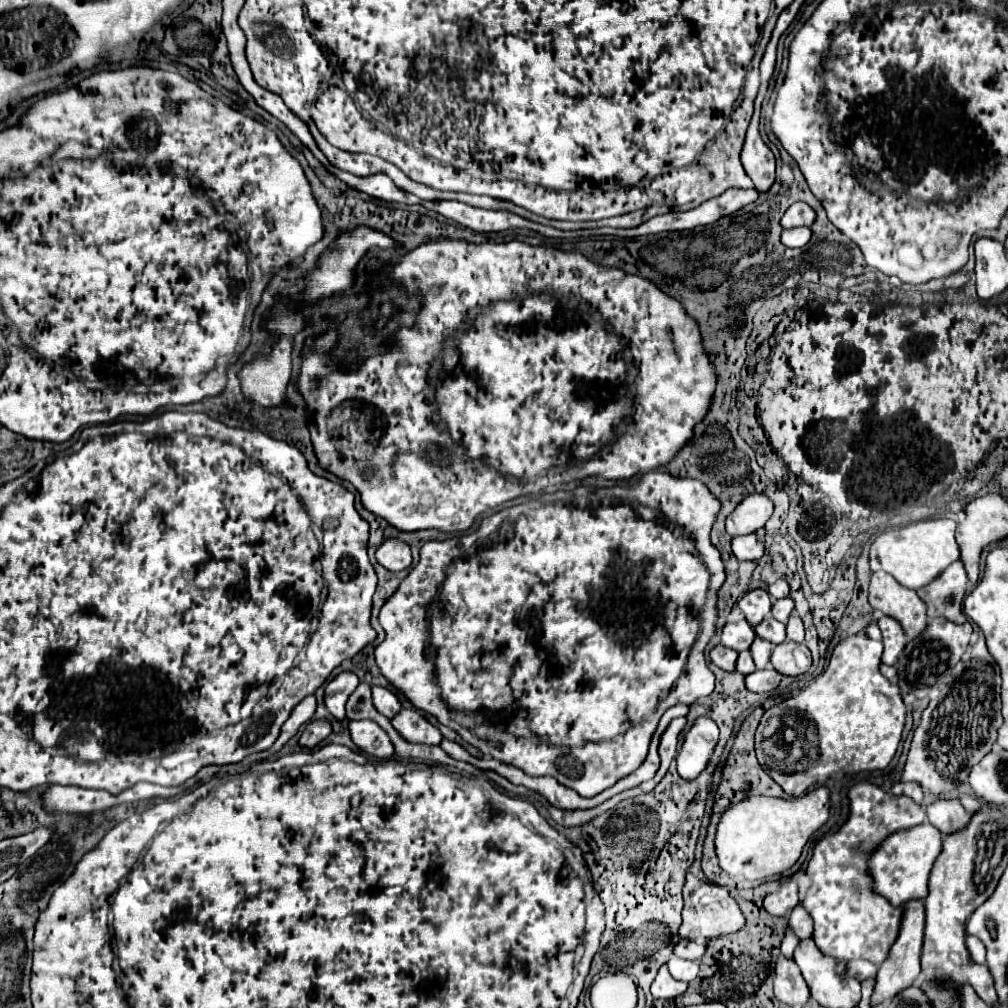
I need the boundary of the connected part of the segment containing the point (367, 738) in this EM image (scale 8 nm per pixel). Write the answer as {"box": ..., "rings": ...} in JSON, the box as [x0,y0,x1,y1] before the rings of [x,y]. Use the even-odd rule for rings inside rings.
{"box":[349,720,393,758],"rings":[[[357,720],[357,722],[349,722],[349,730],[351,730],[351,738],[353,742],[367,754],[377,756],[377,758],[389,758],[393,756],[393,746],[391,740],[387,738],[387,732],[383,732],[383,728],[377,722],[371,720]]]}

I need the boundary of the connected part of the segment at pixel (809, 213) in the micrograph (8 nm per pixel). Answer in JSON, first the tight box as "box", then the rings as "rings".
{"box":[781,202,815,228],"rings":[[[795,202],[793,206],[789,206],[789,210],[785,212],[785,216],[781,218],[781,226],[783,228],[811,226],[813,222],[815,222],[815,212],[805,202]]]}

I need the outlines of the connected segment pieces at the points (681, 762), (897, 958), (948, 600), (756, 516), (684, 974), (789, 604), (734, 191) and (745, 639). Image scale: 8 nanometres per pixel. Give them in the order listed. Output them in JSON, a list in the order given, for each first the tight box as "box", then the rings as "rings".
[{"box":[677,716,719,780],"rings":[[[699,716],[685,734],[683,746],[677,754],[677,770],[681,778],[693,780],[699,776],[709,756],[713,754],[717,740],[719,740],[719,728],[715,726],[715,722],[711,722],[711,718],[707,716]]]},{"box":[871,900,925,1006],"rings":[[[911,900],[903,906],[903,922],[901,922],[899,938],[891,946],[889,958],[879,966],[875,992],[871,996],[871,1006],[893,998],[895,994],[899,994],[901,990],[905,990],[907,986],[911,986],[915,982],[915,978],[921,972],[919,962],[921,962],[921,950],[923,950],[923,930],[925,930],[925,906],[921,900]]]},{"box":[919,562,967,624],"rings":[[[953,562],[927,586],[919,588],[919,598],[927,604],[927,616],[943,616],[955,624],[963,624],[967,616],[963,614],[963,602],[967,592],[967,574],[963,562]]]},{"box":[727,494,773,536],"rings":[[[749,494],[727,516],[727,532],[731,536],[751,534],[763,528],[771,514],[773,514],[773,502],[765,494]]]},{"box":[667,956,699,982],"rings":[[[671,956],[667,966],[669,966],[669,972],[675,976],[675,980],[683,980],[683,982],[695,980],[697,972],[699,972],[699,966],[695,962],[689,962],[689,960],[683,960],[677,956]]]},{"box":[771,596,793,624],"rings":[[[787,596],[787,598],[783,598],[783,600],[775,600],[775,602],[773,602],[771,614],[773,614],[775,620],[779,620],[779,622],[785,624],[787,618],[789,618],[789,614],[791,614],[791,610],[793,610],[793,600]]]},{"box":[711,188,759,216],"rings":[[[729,188],[727,192],[723,192],[721,196],[711,198],[711,200],[723,200],[723,202],[727,202],[727,216],[731,216],[731,214],[735,214],[737,210],[741,210],[743,206],[747,206],[747,204],[756,201],[758,196],[759,193],[755,188]]]},{"box":[721,620,755,652],"rings":[[[737,620],[737,622],[727,622],[721,632],[721,644],[727,648],[733,648],[735,652],[743,652],[751,646],[755,640],[753,628],[747,624],[747,620]]]}]

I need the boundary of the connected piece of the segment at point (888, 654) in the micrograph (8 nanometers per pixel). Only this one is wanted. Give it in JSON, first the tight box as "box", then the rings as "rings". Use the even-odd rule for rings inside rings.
{"box":[877,616,907,664],"rings":[[[889,616],[879,618],[877,624],[879,624],[881,632],[883,632],[883,646],[885,646],[881,660],[883,660],[883,664],[895,664],[897,658],[899,658],[899,654],[901,654],[901,650],[907,644],[905,632],[903,632],[901,624],[897,620],[889,618]]]}

